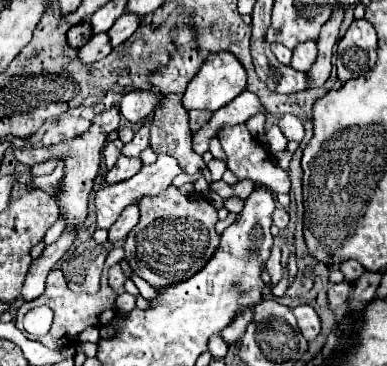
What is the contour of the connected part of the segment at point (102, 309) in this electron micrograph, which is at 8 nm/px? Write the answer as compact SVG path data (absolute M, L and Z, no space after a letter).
M112 248L112 250L110 250L110 254L108 254L108 258L106 258L106 264L104 264L102 284L100 284L98 294L78 294L78 292L72 292L72 290L66 286L66 280L64 280L62 270L58 270L58 268L52 270L52 272L48 274L46 292L44 292L40 298L36 298L36 300L32 300L32 302L24 302L24 304L18 308L16 313L16 327L26 334L22 327L24 314L26 314L28 310L32 310L34 306L48 304L48 306L54 310L54 322L52 322L50 332L48 332L46 336L30 336L30 334L26 334L26 336L32 338L32 340L42 342L44 346L48 346L48 348L52 348L52 350L56 350L56 348L64 348L64 346L76 342L76 336L78 336L84 328L88 328L88 326L106 326L106 324L116 316L116 310L114 310L116 294L114 294L114 290L108 286L108 270L110 270L112 264L116 264L116 262L122 260L122 258L124 258L124 250L122 250L122 248Z

